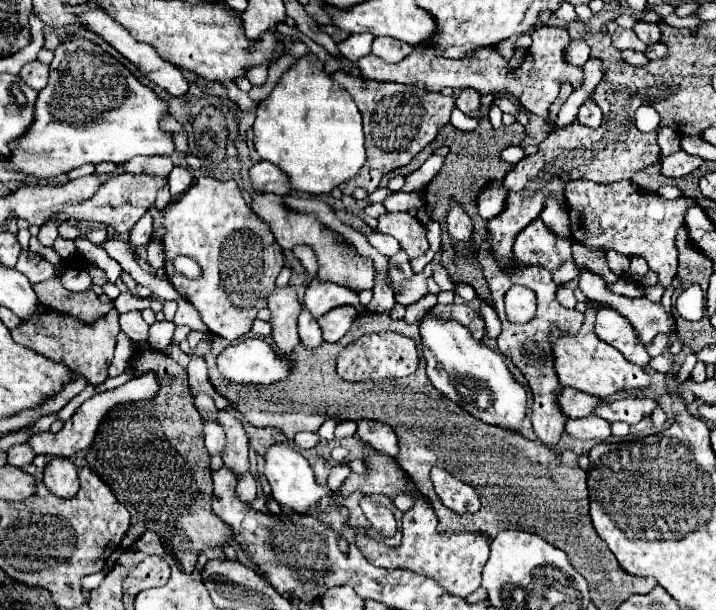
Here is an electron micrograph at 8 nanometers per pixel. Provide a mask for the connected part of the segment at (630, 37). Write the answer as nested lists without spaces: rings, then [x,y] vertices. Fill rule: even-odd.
[[[615,29],[615,45],[619,49],[633,49],[633,51],[645,51],[647,45],[643,41],[637,39],[637,35],[631,31],[631,29]],[[623,45],[629,45],[629,47],[623,47]]]

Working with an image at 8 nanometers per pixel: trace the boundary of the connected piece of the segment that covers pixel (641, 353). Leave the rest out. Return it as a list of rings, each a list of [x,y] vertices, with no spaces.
[[[597,307],[595,333],[607,345],[619,349],[625,359],[633,361],[639,367],[647,367],[649,355],[645,353],[643,345],[635,339],[633,327],[617,311],[611,311],[609,307]]]

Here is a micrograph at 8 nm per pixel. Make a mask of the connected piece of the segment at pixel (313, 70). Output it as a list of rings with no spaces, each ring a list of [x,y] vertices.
[[[307,53],[301,59],[295,61],[293,67],[289,67],[271,95],[263,99],[257,107],[257,117],[253,123],[255,133],[255,149],[261,159],[277,165],[289,179],[289,185],[293,191],[307,193],[307,195],[325,195],[331,193],[341,183],[349,181],[357,175],[357,171],[365,163],[365,139],[363,139],[363,127],[361,127],[361,113],[347,95],[347,91],[333,83],[329,73],[325,73],[323,63]]]

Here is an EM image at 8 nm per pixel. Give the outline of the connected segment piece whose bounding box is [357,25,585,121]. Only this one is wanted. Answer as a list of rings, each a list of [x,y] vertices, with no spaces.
[[[543,25],[533,31],[533,45],[527,49],[523,61],[515,69],[509,69],[509,63],[505,61],[505,57],[499,53],[495,45],[471,51],[463,55],[463,59],[449,59],[449,57],[437,55],[431,47],[427,47],[421,51],[413,51],[411,55],[407,55],[407,59],[395,65],[385,63],[383,59],[375,55],[365,55],[363,59],[359,59],[357,65],[363,77],[377,79],[377,81],[409,83],[409,85],[423,87],[425,91],[441,91],[443,87],[453,87],[453,89],[473,87],[481,95],[493,95],[493,97],[501,97],[507,91],[509,95],[513,95],[517,105],[549,121],[549,105],[555,101],[557,89],[563,83],[571,83],[575,89],[579,89],[585,79],[583,67],[575,67],[565,61],[565,49],[569,43],[571,39],[565,29]]]

